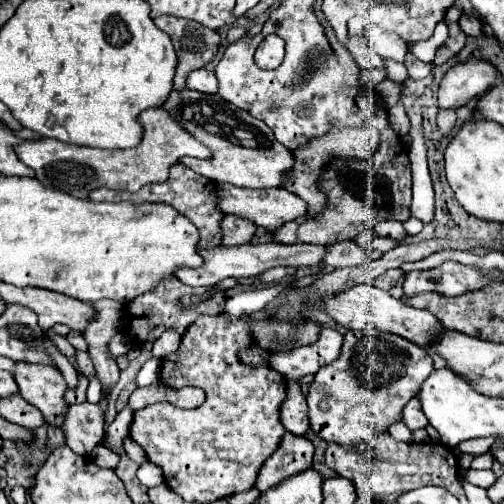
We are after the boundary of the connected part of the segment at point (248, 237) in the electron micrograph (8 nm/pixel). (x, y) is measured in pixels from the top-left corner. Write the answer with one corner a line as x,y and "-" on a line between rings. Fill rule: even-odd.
226,214
222,220
222,246
242,246
250,244
256,234
256,224
244,218
236,218
232,214

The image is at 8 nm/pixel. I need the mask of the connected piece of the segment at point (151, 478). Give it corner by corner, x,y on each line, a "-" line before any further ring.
146,460
146,462
140,466
140,470
138,470
138,480
140,480
144,486
148,486
148,488
160,485
164,482
161,467
158,466
158,464
154,464
154,462
150,462
150,460

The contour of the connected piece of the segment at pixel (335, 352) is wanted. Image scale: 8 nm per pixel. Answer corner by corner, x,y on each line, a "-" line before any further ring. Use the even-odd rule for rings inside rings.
322,328
314,344
300,346
292,352
272,354
270,366
278,370
286,380
298,380
306,374
316,374
318,368
334,362
340,356
342,334
332,328

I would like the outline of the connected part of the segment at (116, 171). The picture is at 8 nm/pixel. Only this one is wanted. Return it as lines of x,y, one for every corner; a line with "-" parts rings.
148,108
140,114
140,124
144,126
144,138
140,146
128,150
100,150
88,146
66,144
60,140
42,138
38,142
24,140
24,144
16,146
20,160
36,172
36,178
54,190
66,192
76,198
88,196
92,190
98,188
112,188
112,190
128,190
136,192
146,184
152,182
166,182
168,172
174,164
180,162
184,156
192,158
212,158
208,146
198,142
188,130
184,130
170,114
162,108

